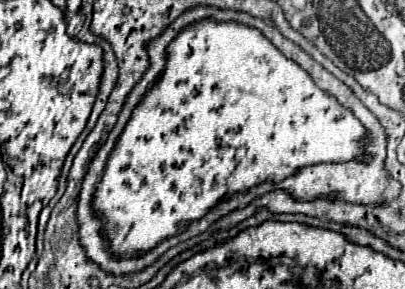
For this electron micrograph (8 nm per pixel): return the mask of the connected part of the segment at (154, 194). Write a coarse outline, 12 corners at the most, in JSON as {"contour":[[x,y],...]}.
{"contour":[[260,30],[166,48],[92,196],[116,258],[368,130]]}

